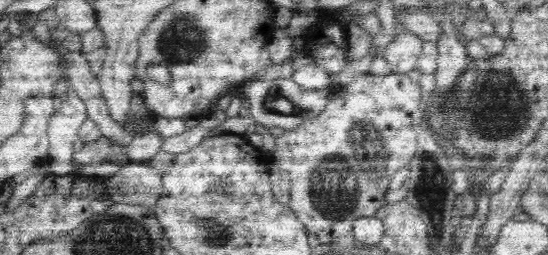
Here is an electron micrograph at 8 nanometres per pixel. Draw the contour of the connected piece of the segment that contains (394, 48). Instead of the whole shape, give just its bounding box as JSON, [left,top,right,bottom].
[383,30,425,74]

